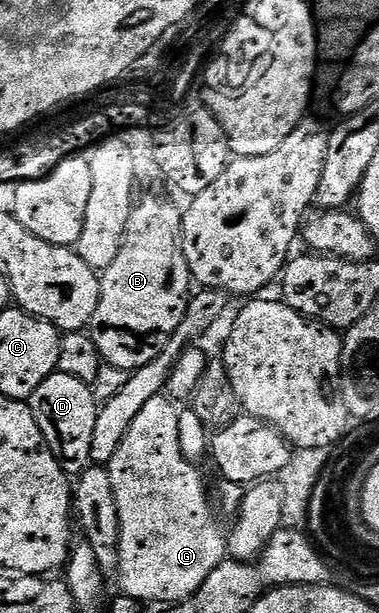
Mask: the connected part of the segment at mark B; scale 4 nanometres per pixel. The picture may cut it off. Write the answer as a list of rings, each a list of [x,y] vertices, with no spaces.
[[[158,195],[139,198],[128,217],[126,236],[116,261],[112,261],[108,270],[101,272],[102,296],[88,331],[93,335],[96,349],[103,360],[113,369],[133,373],[152,361],[162,359],[162,350],[169,345],[170,338],[182,330],[182,322],[186,320],[186,310],[190,308],[192,298],[192,280],[182,244],[183,214],[181,206],[178,208]]]

